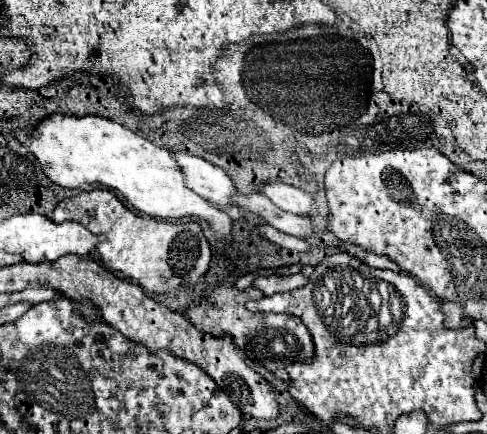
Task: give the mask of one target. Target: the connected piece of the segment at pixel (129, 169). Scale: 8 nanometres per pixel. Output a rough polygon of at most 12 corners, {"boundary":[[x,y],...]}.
{"boundary":[[94,115],[16,137],[62,187],[118,191],[140,213],[234,221],[186,187],[172,151]]}

